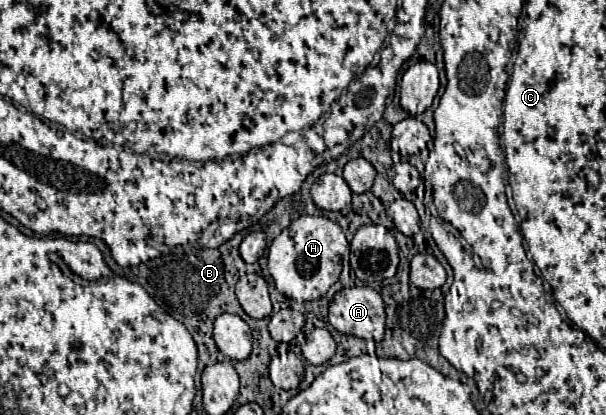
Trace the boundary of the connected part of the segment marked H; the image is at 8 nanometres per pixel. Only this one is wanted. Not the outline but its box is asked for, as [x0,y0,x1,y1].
[268,216,348,302]

